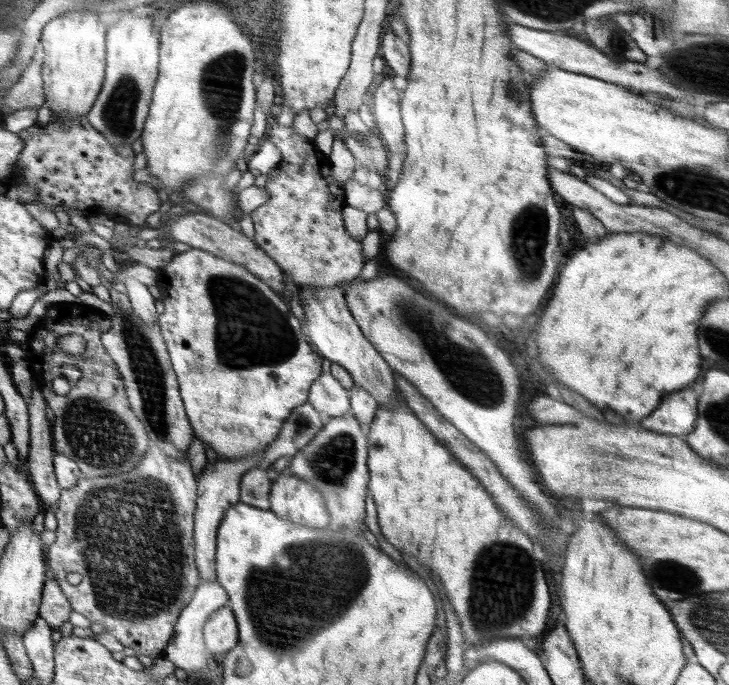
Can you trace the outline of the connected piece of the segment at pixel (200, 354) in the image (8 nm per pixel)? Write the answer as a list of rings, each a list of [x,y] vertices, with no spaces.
[[[192,250],[180,253],[162,270],[164,276],[158,282],[155,290],[164,301],[165,313],[158,316],[158,322],[162,326],[162,333],[166,337],[173,364],[179,374],[184,406],[186,406],[187,417],[191,421],[194,436],[202,439],[204,447],[208,448],[210,456],[214,459],[238,459],[238,457],[252,455],[256,451],[267,450],[270,443],[279,436],[284,421],[287,420],[288,416],[291,416],[292,411],[297,406],[303,405],[310,396],[311,387],[320,376],[320,362],[322,360],[320,360],[318,352],[312,352],[312,348],[308,344],[308,336],[302,334],[300,322],[288,312],[286,302],[282,302],[272,292],[268,284],[244,266],[220,258],[210,252]]]

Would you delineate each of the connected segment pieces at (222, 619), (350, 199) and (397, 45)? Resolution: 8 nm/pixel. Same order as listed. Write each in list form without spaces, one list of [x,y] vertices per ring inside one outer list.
[[[227,604],[211,614],[204,626],[203,638],[213,656],[235,648],[239,642],[239,627],[232,607]]]
[[[350,177],[345,184],[348,206],[366,211],[366,214],[375,213],[380,208],[387,207],[387,188],[370,189],[368,185],[362,185]]]
[[[394,32],[383,33],[380,44],[380,56],[385,60],[390,75],[406,76],[410,74],[409,44]]]

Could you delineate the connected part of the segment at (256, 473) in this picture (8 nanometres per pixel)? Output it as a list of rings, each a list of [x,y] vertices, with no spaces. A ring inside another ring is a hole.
[[[256,466],[250,469],[242,478],[242,502],[262,510],[268,510],[271,481],[266,470]]]

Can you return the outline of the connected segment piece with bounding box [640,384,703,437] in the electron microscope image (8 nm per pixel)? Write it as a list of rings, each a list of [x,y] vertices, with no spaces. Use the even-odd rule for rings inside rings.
[[[696,384],[692,388],[680,390],[676,394],[670,394],[656,412],[650,413],[642,419],[640,425],[654,432],[665,435],[686,436],[696,426],[698,413],[698,398],[702,395],[702,384]]]

